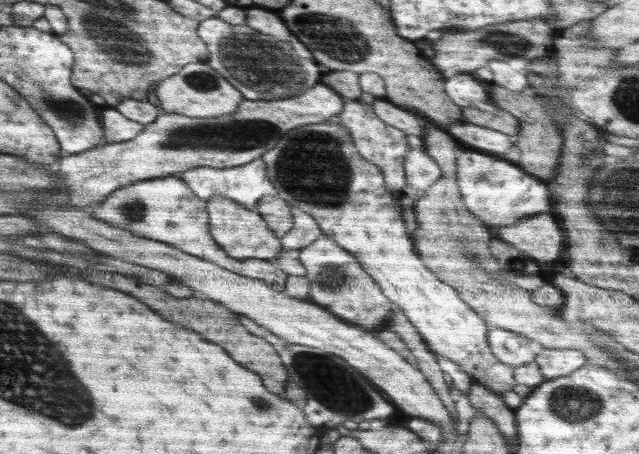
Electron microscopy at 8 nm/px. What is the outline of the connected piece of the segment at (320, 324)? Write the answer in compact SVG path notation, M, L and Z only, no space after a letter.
M83 208L27 209L23 215L34 218L48 230L54 230L57 234L82 242L103 255L115 256L125 262L133 262L139 266L173 275L185 286L192 288L197 295L220 302L234 313L249 317L291 344L312 346L340 356L374 383L390 402L410 417L423 418L438 426L453 426L453 428L458 426L457 421L451 419L449 410L445 409L441 398L418 368L411 366L410 362L387 346L386 342L377 338L374 332L347 323L310 300L290 297L262 280L244 277L217 266L210 260L185 254L167 243L141 238L131 231L111 226L111 223L95 218L91 213L83 211Z

